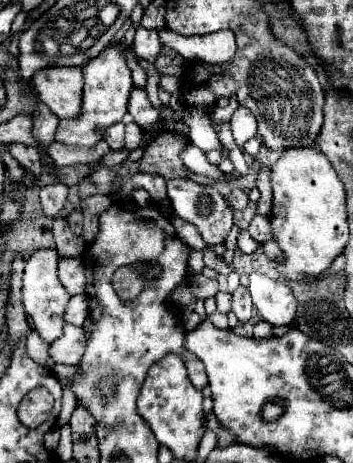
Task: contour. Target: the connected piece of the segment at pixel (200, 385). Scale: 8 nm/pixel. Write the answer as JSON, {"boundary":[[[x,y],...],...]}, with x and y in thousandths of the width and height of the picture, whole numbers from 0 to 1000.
{"boundary":[[[533,758],[533,810],[538,810],[538,823],[544,832],[572,844],[584,832],[589,832],[589,810],[584,810],[584,797],[578,797],[578,784]]]}

